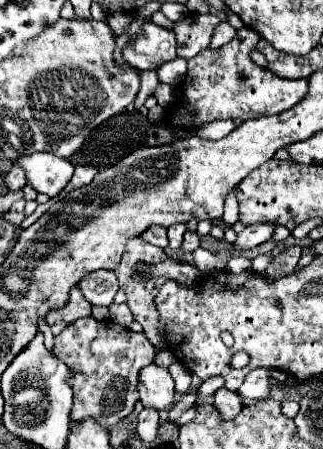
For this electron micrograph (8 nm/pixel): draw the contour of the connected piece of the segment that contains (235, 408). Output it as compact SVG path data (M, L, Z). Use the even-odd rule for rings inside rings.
M222 387L214 393L214 407L224 415L224 419L232 419L244 409L242 397L226 387Z

